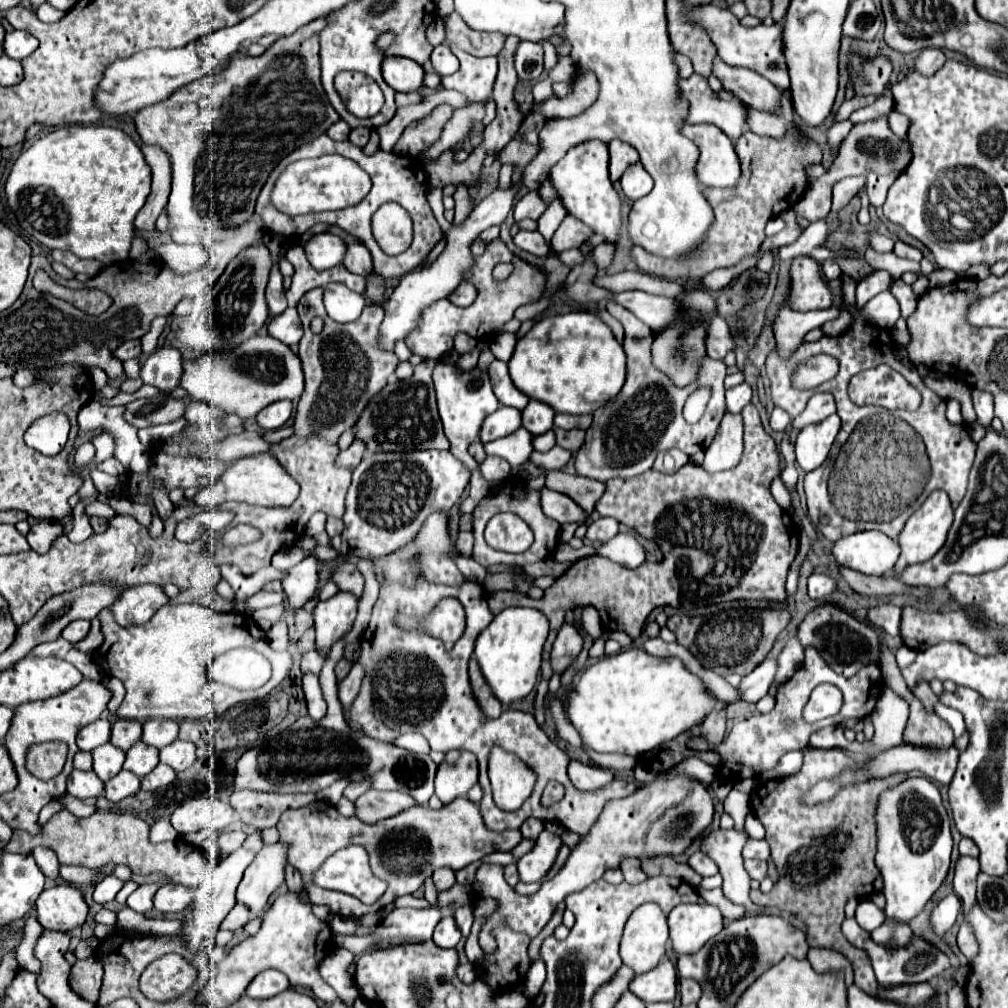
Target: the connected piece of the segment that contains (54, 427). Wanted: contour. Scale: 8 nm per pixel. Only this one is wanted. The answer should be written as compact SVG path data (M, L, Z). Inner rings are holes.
M64 413L44 415L28 427L24 441L42 455L58 455L68 440L69 431L70 421Z

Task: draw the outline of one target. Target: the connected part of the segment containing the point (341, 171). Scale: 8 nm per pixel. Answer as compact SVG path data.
M324 155L318 159L302 159L288 165L288 169L276 181L272 201L278 209L282 209L282 213L290 217L316 211L336 211L362 201L368 195L370 185L372 181L368 173L354 161L340 155Z

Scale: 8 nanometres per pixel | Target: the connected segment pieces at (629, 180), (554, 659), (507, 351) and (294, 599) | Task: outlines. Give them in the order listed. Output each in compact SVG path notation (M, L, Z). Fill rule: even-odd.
M640 161L626 169L620 183L622 183L624 195L630 197L632 201L636 201L636 199L640 199L640 197L644 197L644 195L648 195L652 191L652 177L650 177L650 173L644 169L644 165Z
M564 623L564 627L560 629L560 633L554 641L554 649L552 649L552 657L550 657L552 671L562 675L576 661L576 657L582 651L582 645L584 645L584 639L576 631L576 627L570 623Z
M502 333L500 337L494 337L494 341L490 341L488 347L496 359L508 361L513 355L517 341L516 333Z
M308 555L304 561L292 567L288 577L282 581L286 591L288 613L298 613L316 595L316 589L318 589L316 565L318 565L316 557Z

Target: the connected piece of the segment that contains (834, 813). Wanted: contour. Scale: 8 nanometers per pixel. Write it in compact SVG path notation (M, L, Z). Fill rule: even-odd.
M806 749L804 765L798 773L788 779L771 779L750 794L750 805L756 817L766 829L766 841L772 849L772 861L778 871L778 881L768 893L760 889L750 891L750 899L758 905L776 907L798 917L806 925L806 941L810 947L832 949L842 953L852 969L854 983L868 995L876 995L878 981L874 977L870 959L862 949L856 949L844 937L840 925L844 921L844 905L850 897L870 899L882 891L882 877L874 865L876 853L876 829L874 829L874 809L878 793L906 779L906 775L896 773L886 779L874 779L846 787L834 801L826 805L806 807L798 797L820 779L836 777L844 765L852 765L850 755L840 749ZM836 837L844 837L842 851L834 851Z

